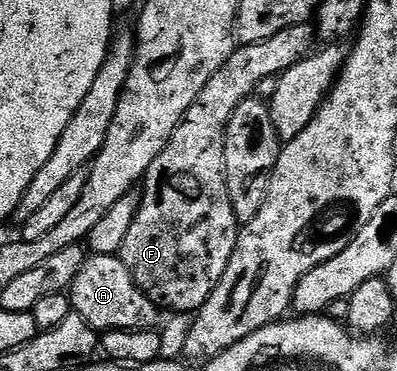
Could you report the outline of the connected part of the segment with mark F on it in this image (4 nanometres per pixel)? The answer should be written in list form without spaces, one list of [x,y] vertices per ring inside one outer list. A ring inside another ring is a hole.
[[[306,24],[289,27],[289,31],[280,31],[273,35],[273,39],[265,39],[265,43],[239,45],[233,56],[223,64],[221,71],[217,71],[217,75],[205,83],[201,95],[197,95],[193,107],[189,107],[167,146],[149,167],[141,182],[143,198],[137,219],[133,219],[118,256],[125,263],[129,275],[133,275],[135,286],[151,298],[156,306],[164,310],[172,309],[175,313],[194,314],[221,283],[221,275],[225,275],[225,267],[229,267],[229,259],[233,259],[241,228],[229,199],[225,171],[225,139],[229,119],[233,119],[233,111],[237,111],[240,103],[259,89],[263,79],[278,77],[289,67],[304,61],[312,52],[311,44],[316,41],[316,30]]]

